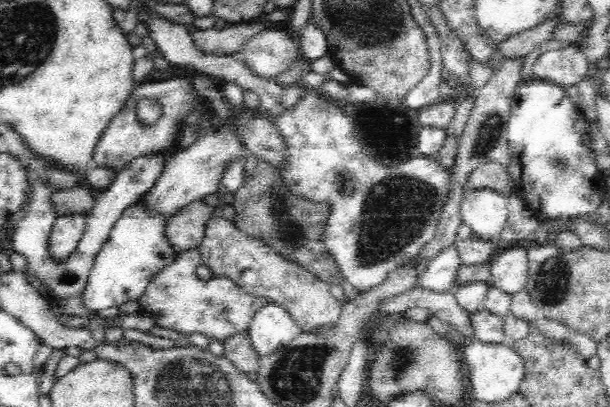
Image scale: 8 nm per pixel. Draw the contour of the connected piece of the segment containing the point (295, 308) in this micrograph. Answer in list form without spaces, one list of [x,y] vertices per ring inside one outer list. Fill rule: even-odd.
[[[222,214],[210,220],[206,228],[206,238],[200,246],[200,256],[202,264],[210,268],[212,278],[230,278],[242,288],[242,292],[284,306],[304,334],[312,332],[316,326],[336,324],[340,320],[344,304],[340,304],[332,296],[328,282],[320,280],[316,274],[304,270],[302,266],[282,258],[260,240],[250,238],[248,234],[238,230],[234,222],[224,220]]]

